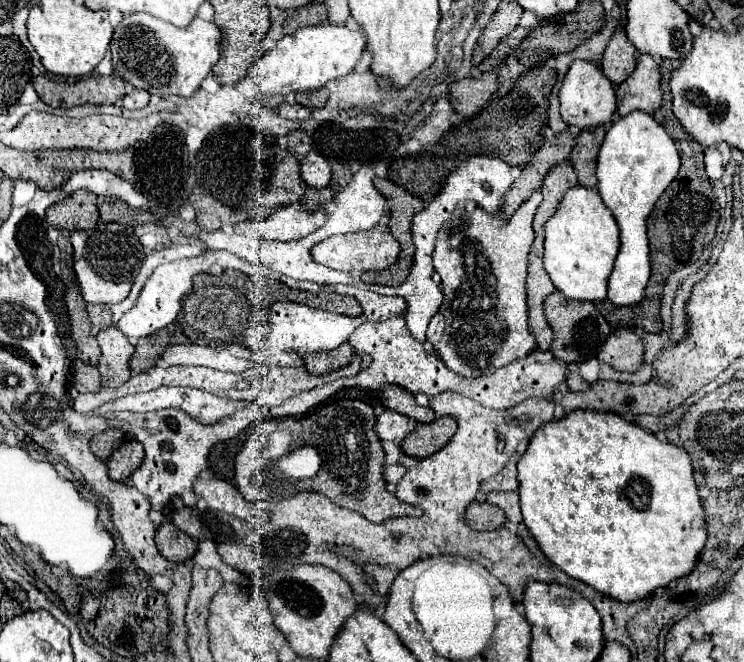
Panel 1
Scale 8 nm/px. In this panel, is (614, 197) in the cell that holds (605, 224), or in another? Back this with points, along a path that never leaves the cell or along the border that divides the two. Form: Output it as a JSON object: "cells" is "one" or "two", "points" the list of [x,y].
{"cells":"two","points":[[597,188],[604,204],[617,220],[620,229],[620,251],[618,252],[618,257],[608,282],[607,299]]}

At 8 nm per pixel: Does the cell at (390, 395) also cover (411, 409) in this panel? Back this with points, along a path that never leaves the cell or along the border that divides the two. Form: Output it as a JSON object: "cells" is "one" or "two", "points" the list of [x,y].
{"cells":"one","points":[[402,399]]}

